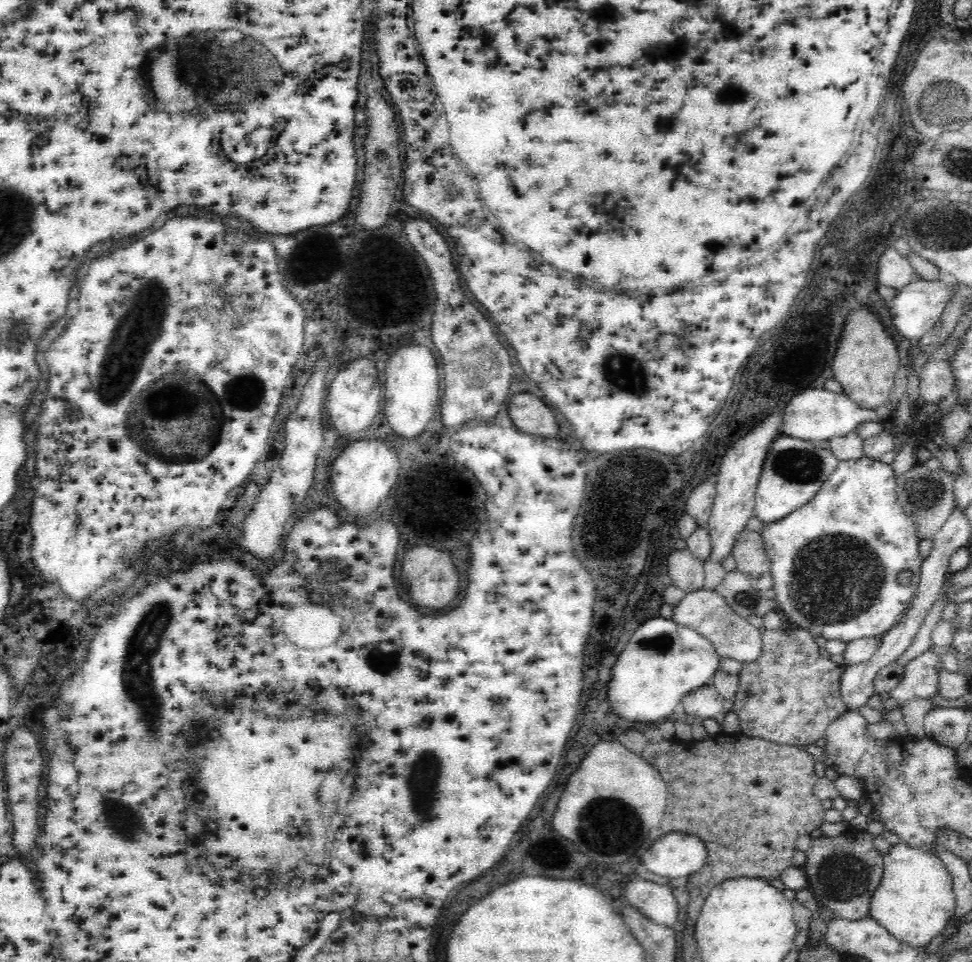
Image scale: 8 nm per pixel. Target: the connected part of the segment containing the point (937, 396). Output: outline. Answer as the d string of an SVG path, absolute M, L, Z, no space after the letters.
M930 358L919 375L919 396L922 396L926 402L938 404L952 392L954 373L948 361Z

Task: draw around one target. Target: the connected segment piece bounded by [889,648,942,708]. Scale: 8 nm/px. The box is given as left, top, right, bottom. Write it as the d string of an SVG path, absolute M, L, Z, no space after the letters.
M929 648L906 664L902 680L889 692L889 696L898 703L898 708L910 699L918 697L929 700L930 696L938 694L938 676L942 668L938 655Z

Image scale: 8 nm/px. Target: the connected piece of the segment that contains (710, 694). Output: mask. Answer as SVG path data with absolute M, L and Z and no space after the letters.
M710 684L689 692L682 697L681 703L685 715L714 718L718 712L723 710L723 700L724 698L716 690L716 687Z

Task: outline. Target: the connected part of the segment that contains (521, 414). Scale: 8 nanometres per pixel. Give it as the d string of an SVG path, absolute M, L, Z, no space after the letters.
M530 392L514 394L510 398L508 412L514 424L528 434L538 434L546 438L554 438L558 434L558 424L552 410Z

